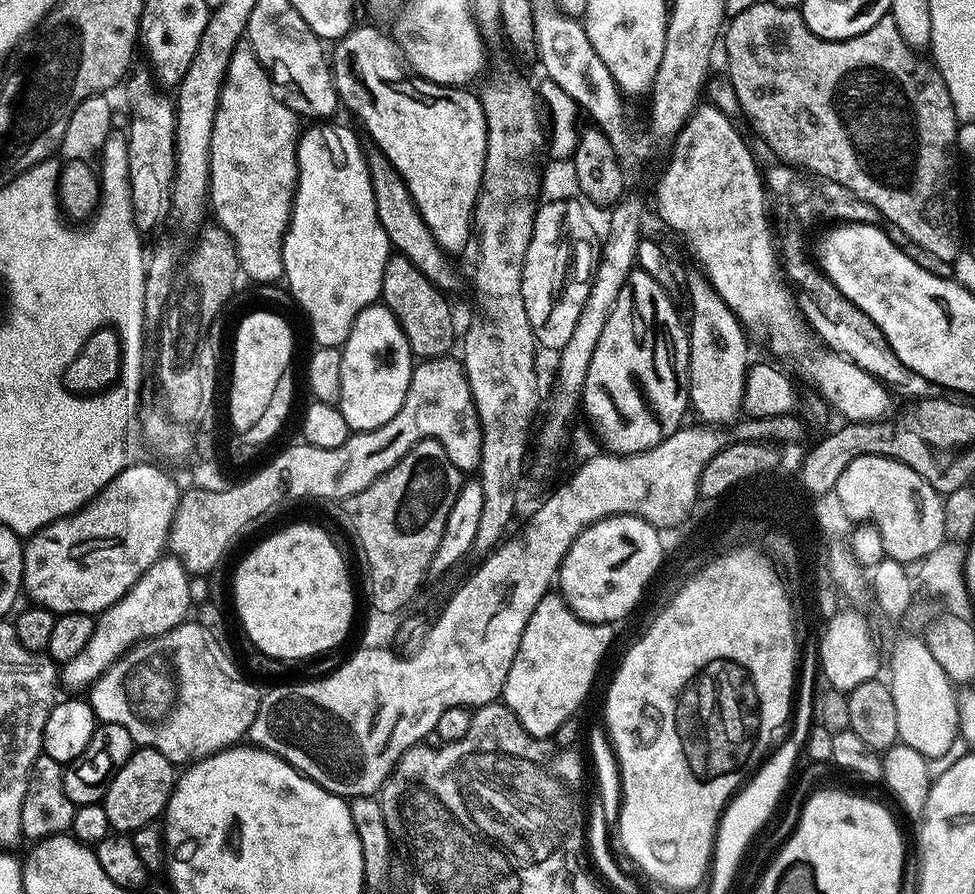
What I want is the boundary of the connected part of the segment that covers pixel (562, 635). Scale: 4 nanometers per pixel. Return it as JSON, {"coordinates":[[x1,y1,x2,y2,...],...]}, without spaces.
{"coordinates":[[559,594,544,596,538,606,534,606,534,614,530,614,530,622,526,622,526,630,522,630,522,642,518,646,518,654,514,658,514,666,510,666,510,674,506,674,506,686,502,697,503,704,518,718,518,722,531,736,552,738,555,731,563,723,571,721,575,712,584,704,592,683,596,680,596,671,612,644,613,625,588,624,572,612,570,605]]}

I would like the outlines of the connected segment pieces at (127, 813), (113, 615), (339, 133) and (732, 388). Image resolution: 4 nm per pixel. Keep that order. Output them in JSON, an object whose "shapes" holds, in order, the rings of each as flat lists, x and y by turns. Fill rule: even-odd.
{"shapes":[[[137,747,126,766,122,766,118,774,114,774,114,782,110,782,102,801,111,831,116,834,131,834,163,817,177,779,177,765,172,764,166,754,158,754,158,750,153,748]],[[165,554,138,578,138,582,117,603,99,613,94,634,77,657,63,665,60,678,63,685,85,689,98,679,110,665,123,656,132,645,145,638,160,636,177,628,189,619,188,608,193,607,190,598,190,573,177,556]],[[316,122,313,128,305,127,298,137,296,145,296,165,300,177,296,179,296,198,292,201,292,216,288,220,288,233,284,235,284,249,282,258,284,259,283,279,288,280,288,288,292,291,294,299,300,303,302,311,308,315,308,324,312,327,312,336,321,348,340,348,346,341,350,330,354,326,354,318,362,310,366,310,370,305,380,300,382,290,382,274,386,270,386,262,390,255,390,245,386,238,386,230,382,230,382,222,378,222,378,210,374,202,374,186,372,185,372,175,368,169,368,156,360,149,360,140,344,124,332,124,336,122]],[[699,278,688,288,688,296,692,299,692,324,688,334,688,398,693,413,701,416,703,423,708,426,727,424,732,426,741,419,744,407,744,384,748,381,749,337,746,335,744,325,740,319,722,302,722,298,712,288,707,278]]]}

